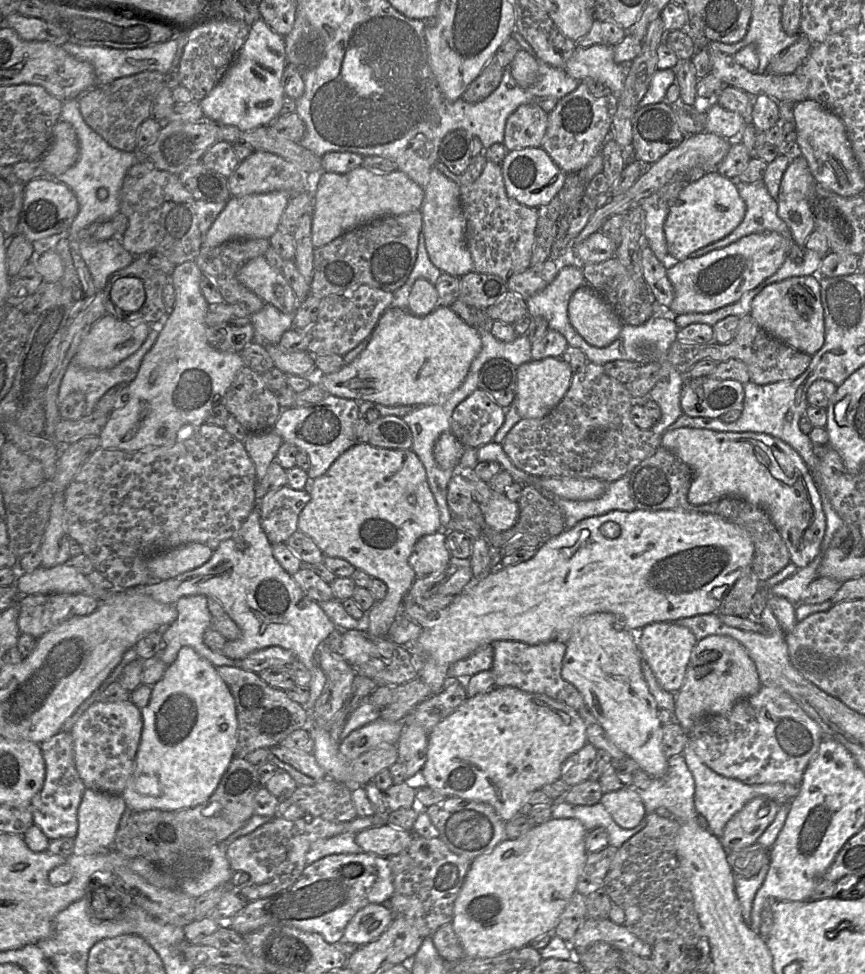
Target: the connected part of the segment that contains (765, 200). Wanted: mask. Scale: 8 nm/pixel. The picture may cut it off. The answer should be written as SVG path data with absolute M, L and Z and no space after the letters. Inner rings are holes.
M764 180L757 181L754 183L745 183L745 182L738 181L736 182L736 186L740 197L743 199L746 205L746 212L742 222L729 235L714 243L707 245L706 247L698 249L697 251L691 253L688 258L697 258L703 256L713 250L726 247L738 241L740 238L750 234L759 234L764 232L777 232L782 236L784 236L785 238L791 239L787 257L790 259L794 259L795 263L797 264L802 264L804 258L802 251L804 251L806 248L805 247L802 248L798 246L793 241L787 224L778 215L778 203L775 199L772 198L772 196L768 192Z

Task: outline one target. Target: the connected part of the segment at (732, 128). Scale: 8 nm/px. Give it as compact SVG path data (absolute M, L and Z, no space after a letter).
M710 102L706 113L705 131L717 134L731 142L736 140L747 121L740 114L727 110L717 102Z

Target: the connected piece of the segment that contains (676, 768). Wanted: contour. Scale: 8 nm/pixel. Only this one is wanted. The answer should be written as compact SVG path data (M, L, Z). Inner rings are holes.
M682 753L668 758L668 768L664 775L653 777L646 789L636 790L643 801L646 814L665 807L678 821L697 821L694 778Z

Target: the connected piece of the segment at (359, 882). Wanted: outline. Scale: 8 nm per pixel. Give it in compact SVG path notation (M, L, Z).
M366 852L333 854L306 865L301 876L286 889L269 897L247 902L230 920L220 921L220 926L229 927L242 936L265 925L290 926L318 933L328 943L335 944L343 940L346 925L360 909L371 903L386 904L393 892L393 874L388 858Z

